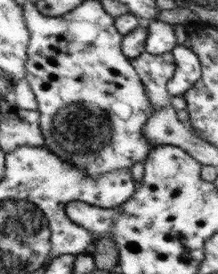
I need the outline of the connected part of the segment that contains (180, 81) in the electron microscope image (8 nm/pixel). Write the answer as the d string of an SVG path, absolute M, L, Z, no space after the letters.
M187 44L176 46L170 52L174 55L176 68L166 88L171 97L184 95L202 76L200 59Z

